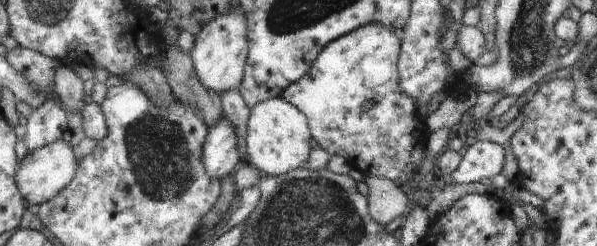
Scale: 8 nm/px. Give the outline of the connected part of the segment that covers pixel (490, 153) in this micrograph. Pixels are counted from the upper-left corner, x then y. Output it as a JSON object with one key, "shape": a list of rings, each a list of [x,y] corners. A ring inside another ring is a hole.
{"shape":[[[477,140],[463,151],[462,160],[449,178],[453,183],[473,183],[492,179],[504,166],[506,149],[499,144]]]}

